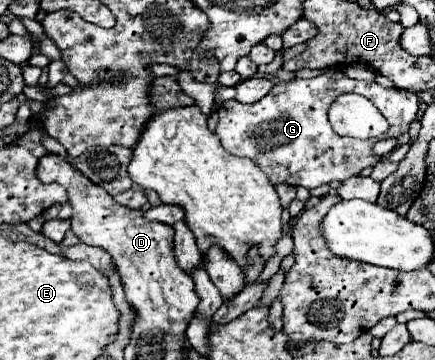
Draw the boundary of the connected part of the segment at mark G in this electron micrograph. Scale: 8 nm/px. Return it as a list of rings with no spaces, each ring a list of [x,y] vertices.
[[[330,71],[330,73],[324,73],[324,75],[314,77],[314,79],[294,79],[294,81],[288,81],[288,83],[276,83],[272,93],[266,95],[264,99],[260,99],[254,105],[244,105],[244,103],[234,101],[234,99],[224,101],[220,105],[220,109],[218,109],[220,121],[218,121],[216,133],[222,139],[224,149],[228,149],[232,155],[248,157],[254,163],[258,163],[266,171],[266,175],[270,177],[272,185],[286,183],[286,185],[294,185],[294,187],[302,185],[306,189],[314,189],[314,187],[320,187],[320,185],[326,185],[326,183],[332,183],[332,181],[346,181],[348,177],[360,175],[362,169],[374,165],[380,159],[378,155],[372,153],[372,147],[374,147],[374,143],[378,139],[360,141],[360,139],[340,137],[340,135],[336,135],[332,131],[332,127],[328,123],[326,113],[328,113],[330,103],[336,101],[336,97],[340,97],[342,93],[348,93],[348,91],[358,91],[360,95],[368,97],[384,117],[388,119],[390,129],[386,131],[384,137],[406,133],[410,129],[410,123],[416,119],[416,111],[418,111],[416,93],[408,93],[408,91],[402,91],[402,89],[396,89],[396,87],[384,89],[374,81],[356,81],[356,79],[346,77],[340,71]]]

